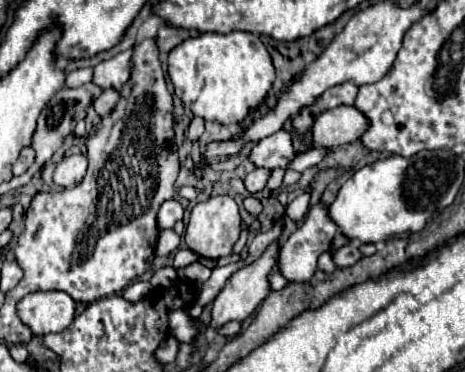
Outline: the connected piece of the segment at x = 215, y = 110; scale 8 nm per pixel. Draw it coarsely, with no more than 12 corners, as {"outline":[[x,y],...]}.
{"outline":[[186,38],[168,52],[174,94],[226,126],[276,78],[260,38]]}

